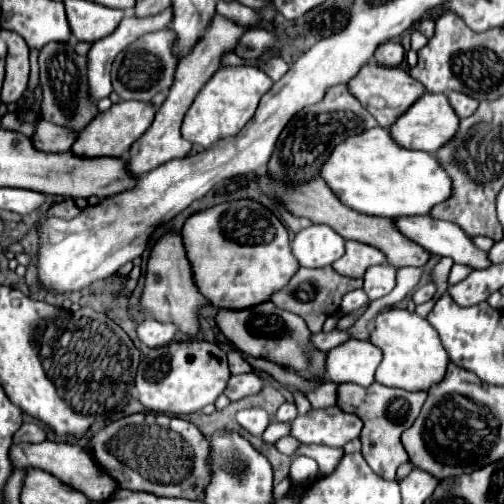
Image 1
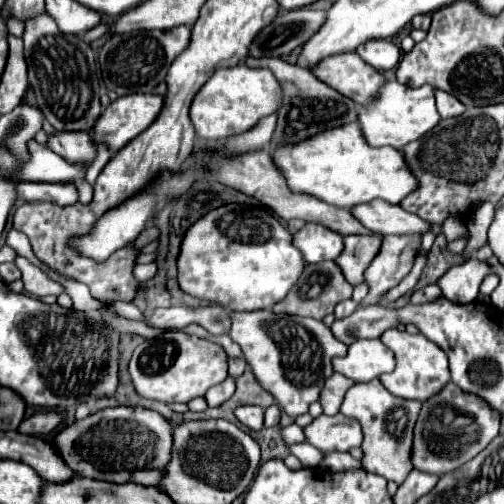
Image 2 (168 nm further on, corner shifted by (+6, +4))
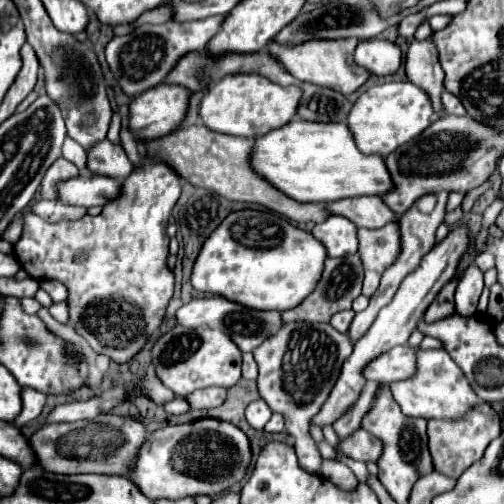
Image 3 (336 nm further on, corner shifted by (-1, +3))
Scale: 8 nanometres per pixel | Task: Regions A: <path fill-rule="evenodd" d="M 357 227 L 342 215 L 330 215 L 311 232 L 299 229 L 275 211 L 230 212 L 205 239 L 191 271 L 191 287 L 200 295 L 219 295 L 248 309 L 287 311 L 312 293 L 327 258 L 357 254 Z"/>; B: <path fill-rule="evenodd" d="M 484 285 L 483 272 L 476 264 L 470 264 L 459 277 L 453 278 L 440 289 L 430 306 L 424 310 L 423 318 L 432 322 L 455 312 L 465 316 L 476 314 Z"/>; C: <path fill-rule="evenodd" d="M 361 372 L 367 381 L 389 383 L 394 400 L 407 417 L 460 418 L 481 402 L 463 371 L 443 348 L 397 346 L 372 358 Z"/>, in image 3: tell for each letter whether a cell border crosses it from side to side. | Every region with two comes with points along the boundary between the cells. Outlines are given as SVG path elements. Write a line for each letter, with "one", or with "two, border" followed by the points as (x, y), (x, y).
A: two, border (311, 231), (311, 234), (324, 247), (327, 257)
B: two, border (457, 277), (453, 295), (455, 311)
C: two, border (413, 349), (412, 351), (415, 356), (414, 371), (405, 378), (395, 380), (390, 384)

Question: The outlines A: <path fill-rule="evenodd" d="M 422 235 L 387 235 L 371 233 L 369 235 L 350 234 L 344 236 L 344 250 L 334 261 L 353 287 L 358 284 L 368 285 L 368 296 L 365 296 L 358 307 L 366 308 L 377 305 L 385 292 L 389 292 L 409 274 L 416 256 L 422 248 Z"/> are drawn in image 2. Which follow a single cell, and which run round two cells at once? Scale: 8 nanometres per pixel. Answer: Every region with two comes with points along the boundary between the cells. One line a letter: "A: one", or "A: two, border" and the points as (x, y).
A: two, border (384, 237), (378, 252), (363, 272), (364, 282)

